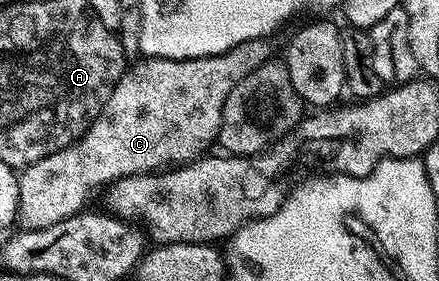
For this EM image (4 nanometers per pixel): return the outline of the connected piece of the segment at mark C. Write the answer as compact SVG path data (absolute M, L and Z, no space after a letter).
M257 37L244 43L236 43L236 47L211 57L146 57L135 60L116 83L112 95L108 95L108 103L104 103L98 118L78 140L21 170L18 178L18 221L27 229L52 227L52 223L60 223L83 212L87 208L86 200L89 199L90 192L98 187L100 189L117 177L153 173L163 167L177 167L197 161L209 150L206 148L210 144L213 146L217 142L224 103L228 95L232 95L232 87L236 87L236 83L240 83L244 75L252 75L256 67L271 60L270 43L270 37Z

